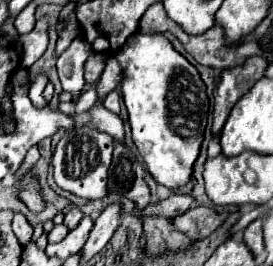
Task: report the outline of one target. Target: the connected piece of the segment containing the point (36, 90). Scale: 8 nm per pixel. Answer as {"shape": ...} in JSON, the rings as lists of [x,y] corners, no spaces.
{"shape":[[[40,73],[40,75],[34,79],[32,87],[30,87],[30,101],[32,101],[32,103],[36,103],[38,107],[44,107],[44,105],[46,105],[46,99],[42,97],[42,91],[44,91],[46,83],[48,83],[46,73]]]}

